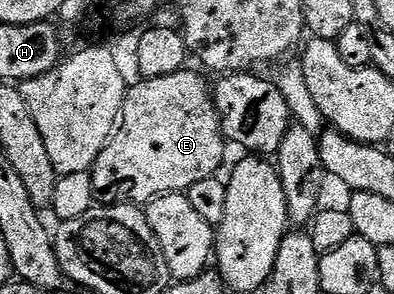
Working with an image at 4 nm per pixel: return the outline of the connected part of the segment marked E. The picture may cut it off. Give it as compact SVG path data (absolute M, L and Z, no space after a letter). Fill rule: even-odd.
M184 70L177 74L165 74L165 78L153 78L152 80L140 79L138 81L139 84L132 83L130 87L128 87L127 97L123 99L123 111L119 117L119 123L115 131L111 133L111 139L107 141L107 144L101 150L97 162L90 170L96 197L103 199L104 196L104 201L114 202L116 204L143 206L157 199L158 196L164 196L167 192L186 193L187 188L193 186L193 182L201 182L201 178L209 178L220 171L218 168L223 164L223 144L225 145L223 122L219 111L215 108L213 88L209 80L208 84L206 80L208 77L204 75L202 71L199 71L200 73L191 71L192 70Z

